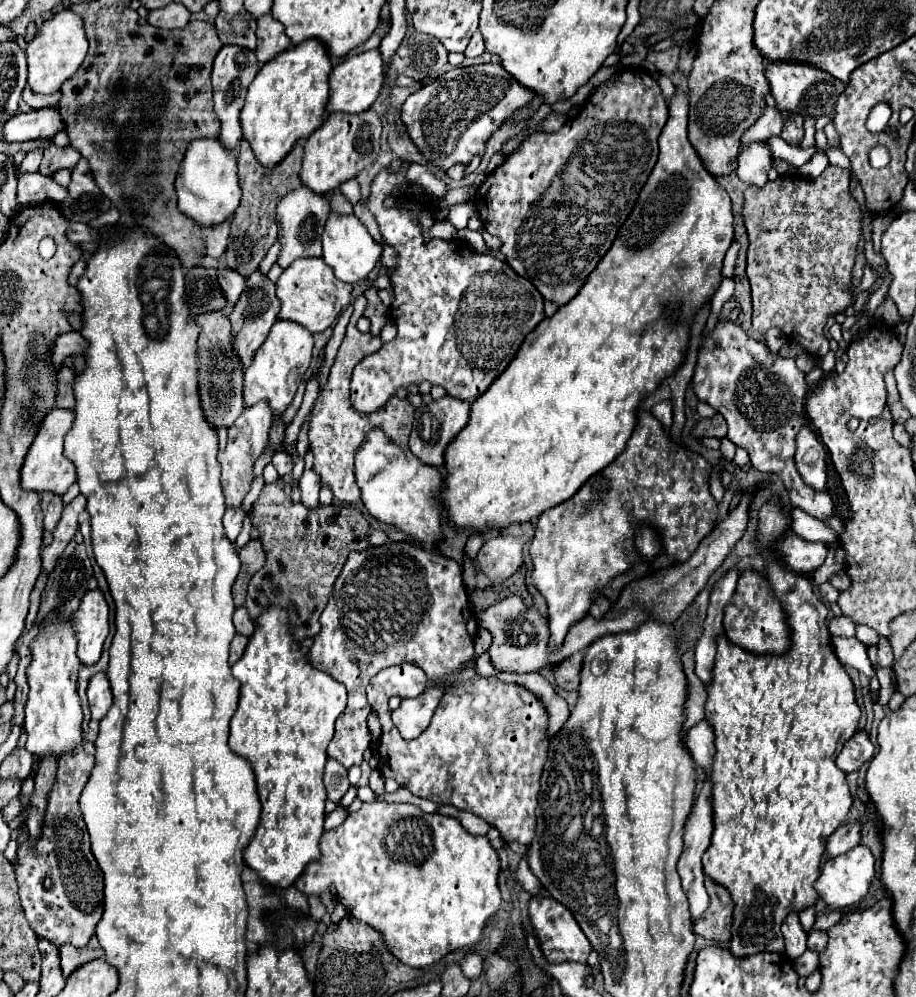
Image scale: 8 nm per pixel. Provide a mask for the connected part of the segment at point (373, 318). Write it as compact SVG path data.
M369 288L365 294L367 294L367 310L365 310L365 316L370 320L370 333L379 336L381 328L389 322L387 318L387 306L383 306L383 302L379 300L377 296L377 288Z

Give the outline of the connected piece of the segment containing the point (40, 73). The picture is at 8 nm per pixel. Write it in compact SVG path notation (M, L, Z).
M71 8L57 12L51 20L43 22L43 28L35 40L27 44L27 64L29 64L29 86L35 94L53 94L61 84L75 74L87 54L87 36L83 28L83 18Z

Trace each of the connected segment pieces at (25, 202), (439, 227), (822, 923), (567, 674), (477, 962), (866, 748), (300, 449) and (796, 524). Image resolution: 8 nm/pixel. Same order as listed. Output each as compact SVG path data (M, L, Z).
M17 170L17 202L21 206L41 206L45 202L63 202L67 190L51 176L35 176Z
M435 222L429 230L423 230L423 238L425 238L425 242L429 242L429 240L433 240L433 238L443 238L443 240L451 240L451 238L455 238L457 236L457 230L455 230L455 226L451 224L451 222Z
M839 910L829 912L829 914L821 914L821 916L817 916L817 922L815 922L813 930L829 930L831 926L835 926L835 922L841 920L841 916L843 916L843 914L841 914Z
M577 652L571 658L567 658L565 662L553 666L553 676L555 676L555 682L559 688L563 688L563 690L577 690L579 688L581 658L583 658L583 654Z
M471 952L471 954L467 954L467 956L459 962L459 966L461 966L461 970L463 970L463 974L465 974L467 978L475 980L475 978L479 978L481 972L483 972L483 958L481 958L477 952Z
M857 732L851 740L847 740L847 744L843 746L835 762L845 774L849 774L859 770L865 762L869 762L873 758L873 752L875 752L875 746L871 744L869 736L865 732Z
M308 415L302 425L301 431L299 433L297 442L295 444L297 456L305 456L309 449L309 441L308 441L308 428L309 428L309 419L310 415Z
M801 508L791 510L791 530L809 542L823 542L825 546L833 546L837 542L837 534L825 522L813 518Z

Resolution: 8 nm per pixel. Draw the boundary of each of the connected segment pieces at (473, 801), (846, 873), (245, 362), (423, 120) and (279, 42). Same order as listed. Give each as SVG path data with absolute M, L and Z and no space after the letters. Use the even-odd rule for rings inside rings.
M404 663L381 670L367 686L369 704L383 728L379 738L383 776L393 776L419 798L477 814L497 828L505 842L529 844L535 836L539 776L549 744L545 740L549 718L543 702L521 684L477 676L447 688L427 732L415 740L403 740L391 722L387 702L391 696L419 696L427 679L421 668Z
M859 844L857 848L841 854L841 856L829 858L823 864L821 876L815 882L815 890L819 892L821 900L827 906L831 906L831 908L847 908L847 906L859 904L863 900L863 896L869 890L869 884L871 884L873 876L875 876L875 860L873 860L873 854L871 854L871 850L867 846Z
M255 272L247 280L247 286L245 286L239 302L235 304L233 312L229 314L229 318L231 318L231 336L233 336L233 350L239 356L243 370L249 368L249 364L253 362L253 356L255 356L257 348L263 344L263 340L267 338L271 326L275 324L277 314L279 314L279 298L275 296L275 284L267 276Z
M473 64L467 68L453 68L445 74L441 74L431 84L419 88L415 94L411 94L403 104L403 124L407 126L411 142L419 148L419 152L431 162L433 166L439 166L441 170L447 170L455 164L469 164L473 156L483 156L487 148L487 140L495 134L495 130L501 128L505 120L511 118L511 114L523 106L527 106L533 100L533 94L519 86L507 70L503 70L499 64Z
M271 14L263 16L257 20L257 62L265 64L269 60L273 60L275 56L279 56L281 52L289 50L291 44L287 44L287 36L283 34L283 26L279 26Z

